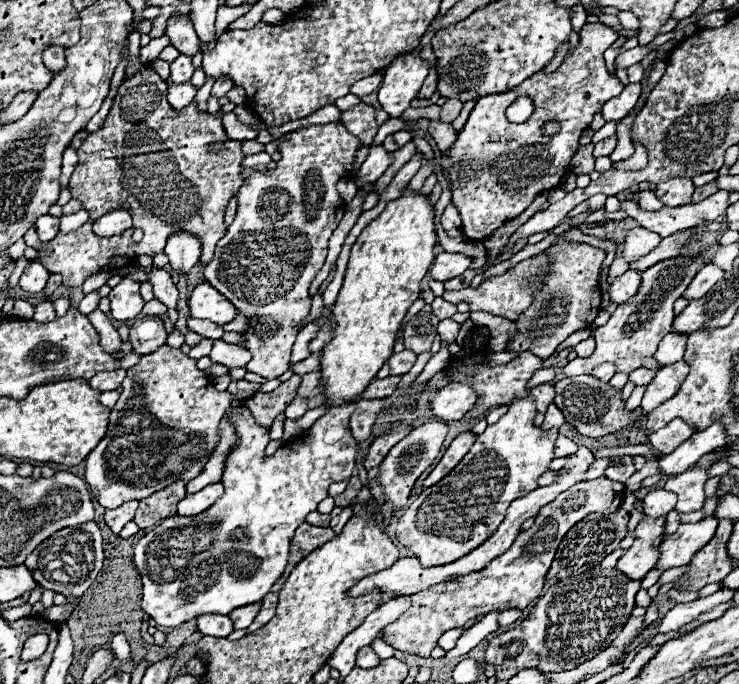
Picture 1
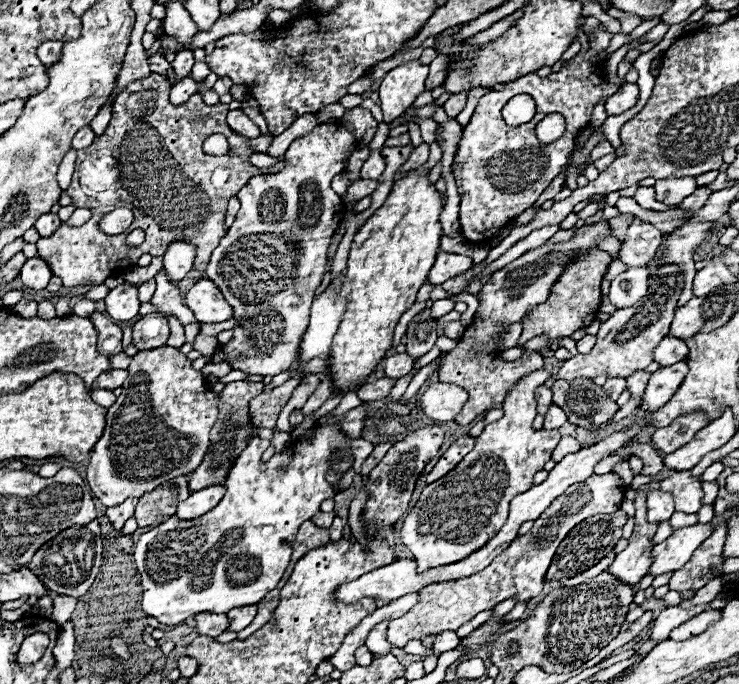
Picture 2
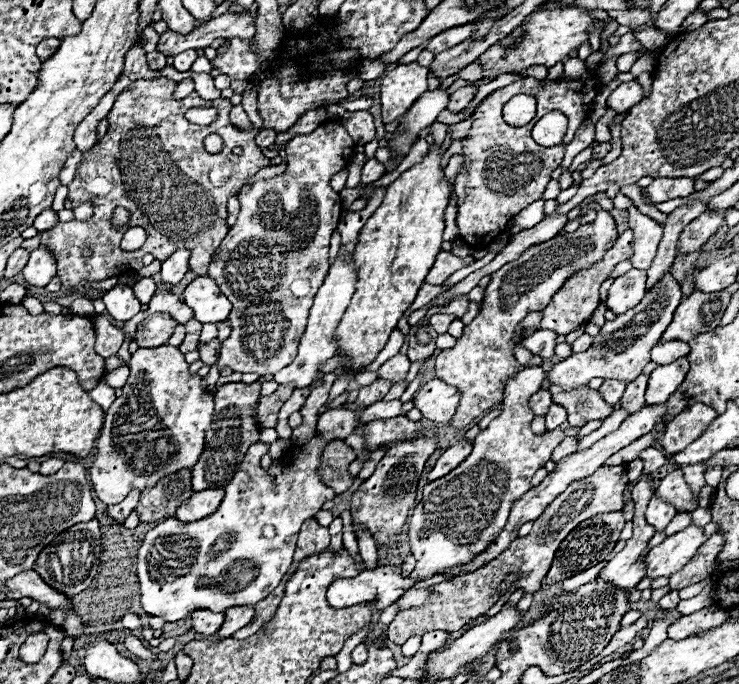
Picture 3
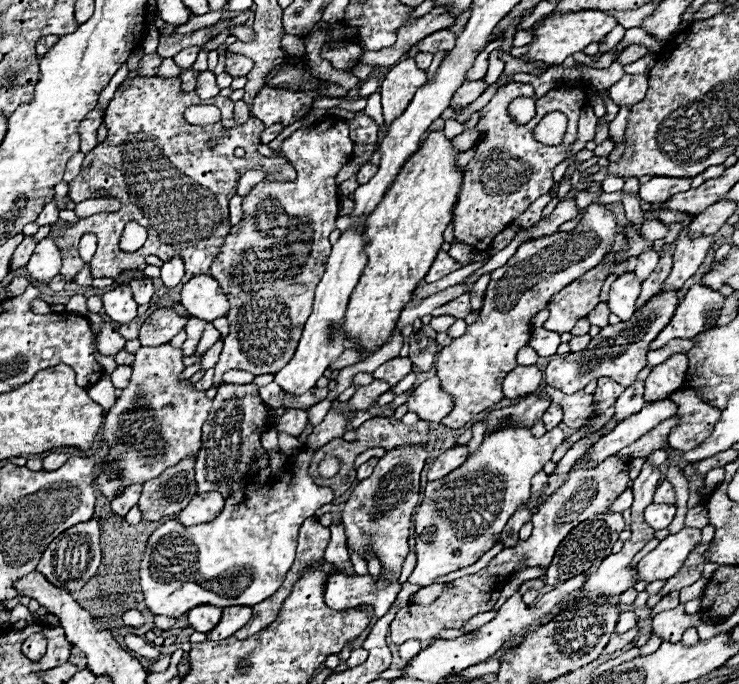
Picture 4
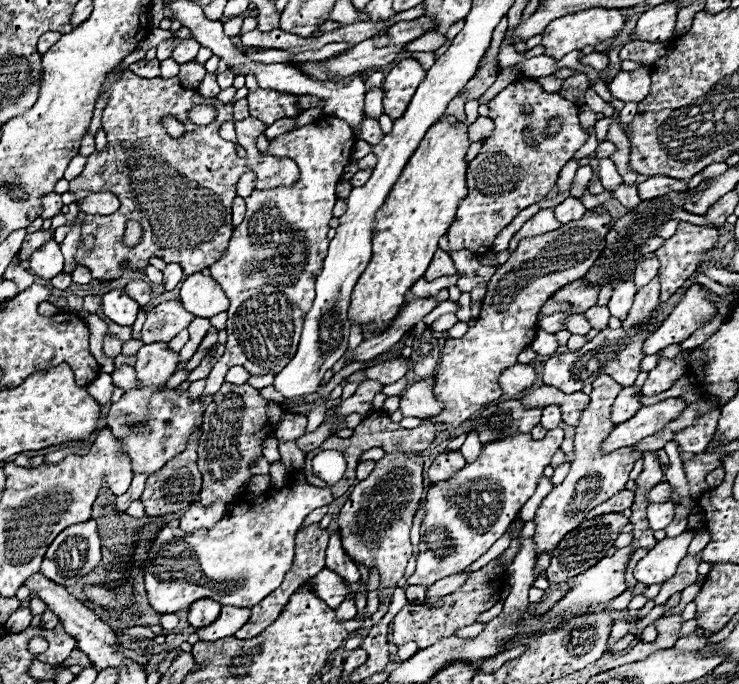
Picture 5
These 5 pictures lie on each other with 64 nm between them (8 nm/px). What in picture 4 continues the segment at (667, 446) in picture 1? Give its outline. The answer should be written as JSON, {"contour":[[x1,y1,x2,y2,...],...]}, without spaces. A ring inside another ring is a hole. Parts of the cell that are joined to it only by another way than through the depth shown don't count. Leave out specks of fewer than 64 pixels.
{"contour":[[678,390,670,396,670,400,678,404,676,418,680,418,680,424,670,430,668,446,680,452,696,448,718,422,720,410,708,406,690,390]]}

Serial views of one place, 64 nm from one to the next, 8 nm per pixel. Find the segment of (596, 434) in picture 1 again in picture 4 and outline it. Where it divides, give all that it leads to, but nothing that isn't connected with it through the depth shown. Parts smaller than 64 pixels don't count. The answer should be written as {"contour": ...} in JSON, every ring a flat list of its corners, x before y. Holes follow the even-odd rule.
{"contour":[[546,386,540,396,550,396,550,400,564,410,564,424,570,428,582,428,590,416,594,416,596,400,594,394,586,394,584,390,578,390,574,394,564,394,552,386]]}

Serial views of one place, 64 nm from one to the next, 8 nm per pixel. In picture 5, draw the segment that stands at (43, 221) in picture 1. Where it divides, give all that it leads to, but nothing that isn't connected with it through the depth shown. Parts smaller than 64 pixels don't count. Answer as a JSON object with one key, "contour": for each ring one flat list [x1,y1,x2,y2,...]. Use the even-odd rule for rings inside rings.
{"contour":[[52,192,50,196,44,196,42,202,44,202,44,210,42,210,42,214,40,214,42,220,48,220,48,218,58,216,58,214,60,214,60,208,64,206,62,200,60,200,60,194,56,194,56,192]]}

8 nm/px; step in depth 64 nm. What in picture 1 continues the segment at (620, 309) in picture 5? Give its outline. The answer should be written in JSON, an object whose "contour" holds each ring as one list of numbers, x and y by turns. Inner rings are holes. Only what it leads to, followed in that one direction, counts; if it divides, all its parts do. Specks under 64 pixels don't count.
{"contour":[[628,270,626,274,618,276,618,278,612,282,612,286,610,286,612,302,624,304,626,300,630,300,630,296,634,296,634,292,638,292,638,288,640,288,640,272]]}

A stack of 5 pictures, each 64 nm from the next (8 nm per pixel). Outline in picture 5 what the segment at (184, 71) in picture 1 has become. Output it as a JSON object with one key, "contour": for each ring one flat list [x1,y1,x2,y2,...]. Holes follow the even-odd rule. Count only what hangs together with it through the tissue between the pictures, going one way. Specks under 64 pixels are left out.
{"contour":[[178,38,178,46,174,48,172,58,174,58,178,64,186,64,186,62,192,62,192,60,196,58,198,50,200,50,200,44,198,44,194,38,184,38,184,40]]}

